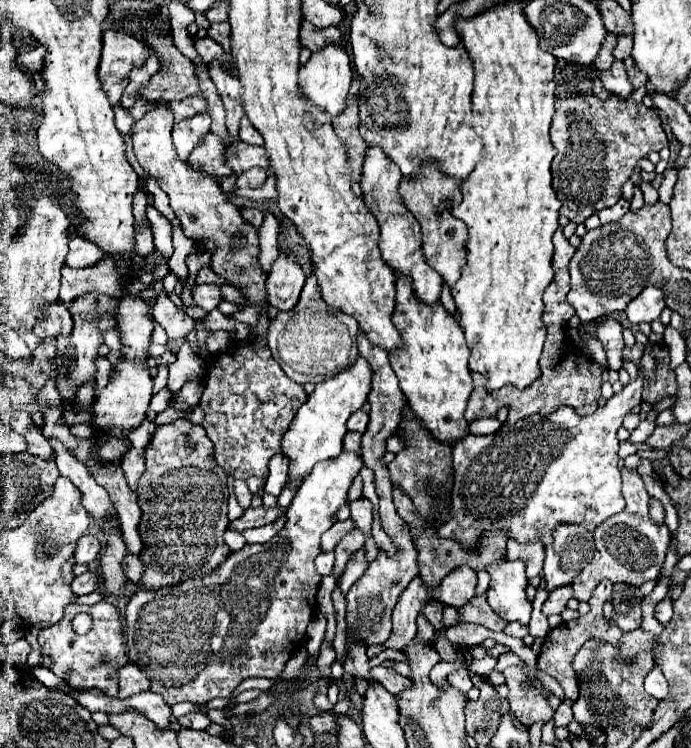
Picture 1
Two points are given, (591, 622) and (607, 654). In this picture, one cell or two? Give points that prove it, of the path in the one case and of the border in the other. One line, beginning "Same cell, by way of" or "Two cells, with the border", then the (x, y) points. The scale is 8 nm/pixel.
Two cells, with the border (577, 680), (577, 673), (573, 670), (571, 664), (576, 653), (587, 640), (595, 638), (595, 640), (607, 641), (607, 644), (619, 646)

